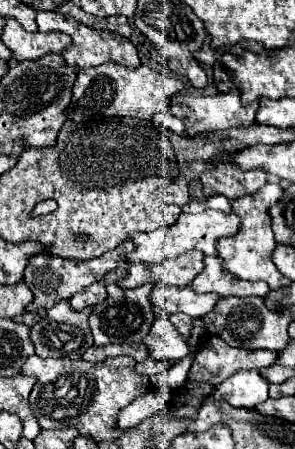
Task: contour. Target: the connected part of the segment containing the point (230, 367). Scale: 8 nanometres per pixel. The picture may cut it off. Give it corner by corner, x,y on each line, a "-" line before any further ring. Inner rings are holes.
206,337
200,345
200,351
192,357
192,367
188,373
190,381
220,385
224,379
234,375
240,369
262,369
270,367
276,361
274,351
244,351
228,347
220,337

